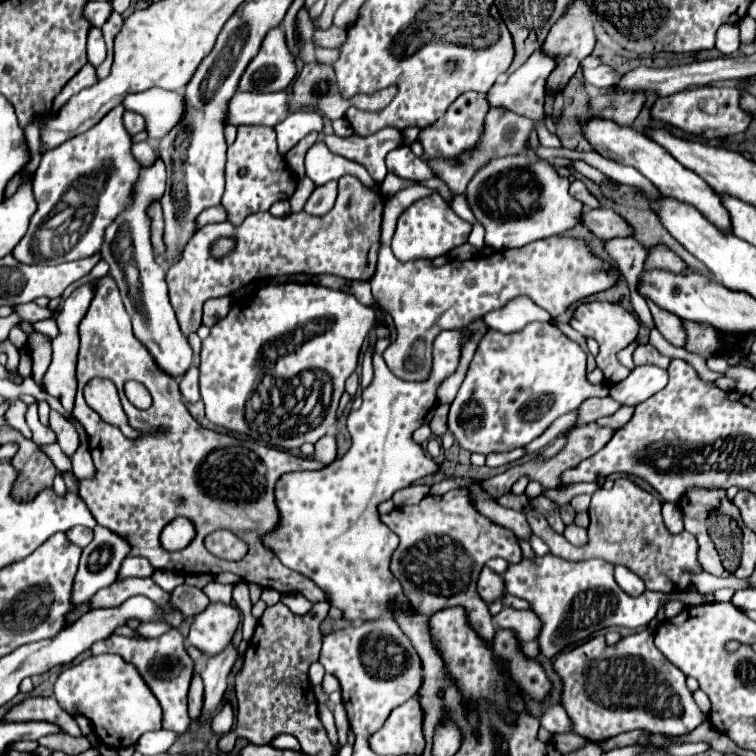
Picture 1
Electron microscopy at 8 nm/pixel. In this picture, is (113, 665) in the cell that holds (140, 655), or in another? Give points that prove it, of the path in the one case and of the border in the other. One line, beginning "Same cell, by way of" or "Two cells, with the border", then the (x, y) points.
Two cells, with the border (92, 655), (117, 654), (124, 659), (124, 662), (133, 664), (136, 667), (142, 680), (146, 682), (148, 688), (162, 707), (161, 729)

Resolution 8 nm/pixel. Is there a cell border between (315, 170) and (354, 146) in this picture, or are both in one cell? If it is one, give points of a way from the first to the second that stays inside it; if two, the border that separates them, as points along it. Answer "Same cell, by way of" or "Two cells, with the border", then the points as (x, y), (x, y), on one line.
Two cells, with the border (319, 139), (335, 155), (344, 156), (344, 158), (364, 166), (377, 185)

